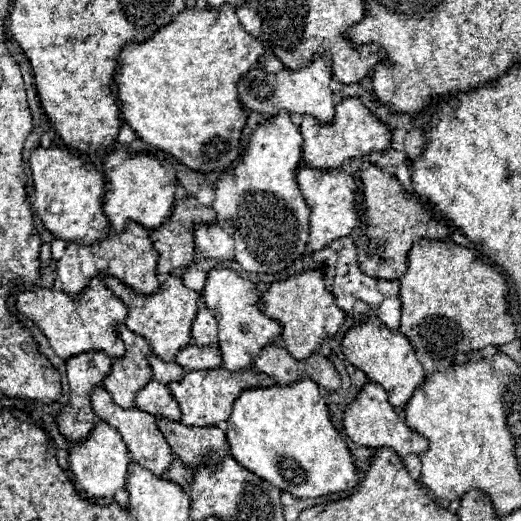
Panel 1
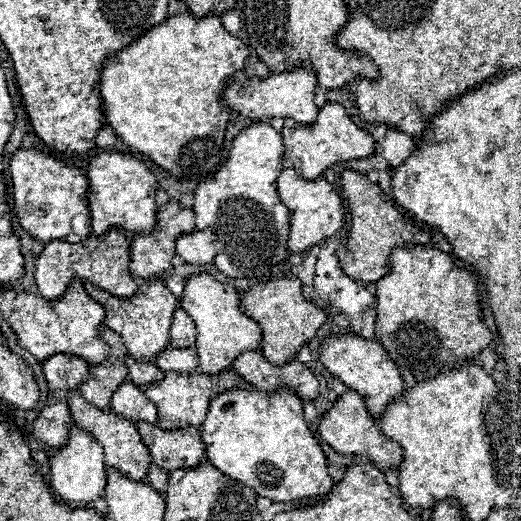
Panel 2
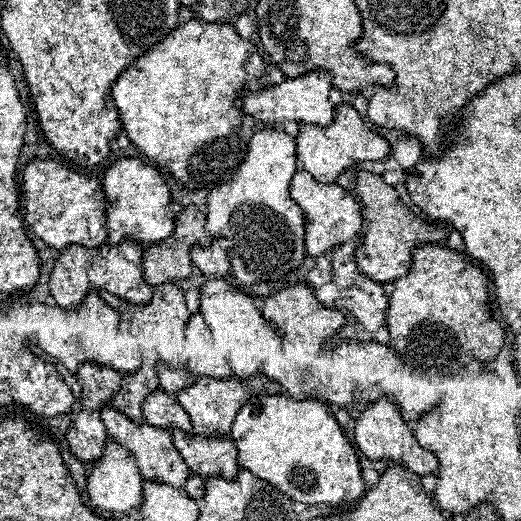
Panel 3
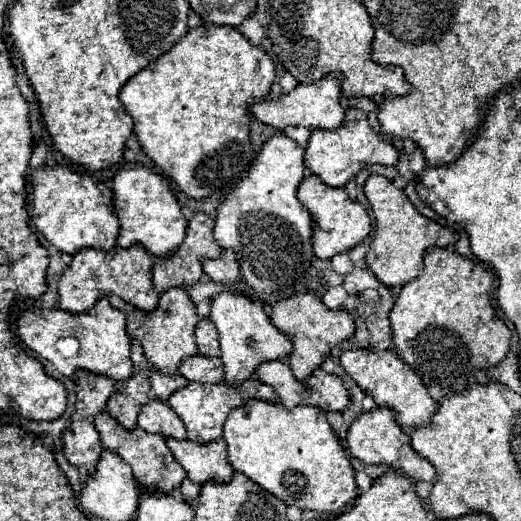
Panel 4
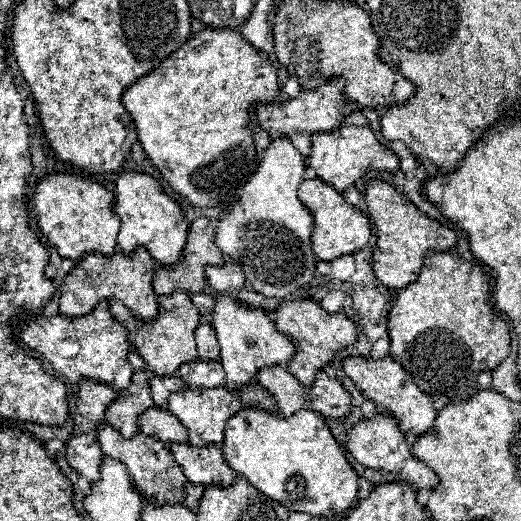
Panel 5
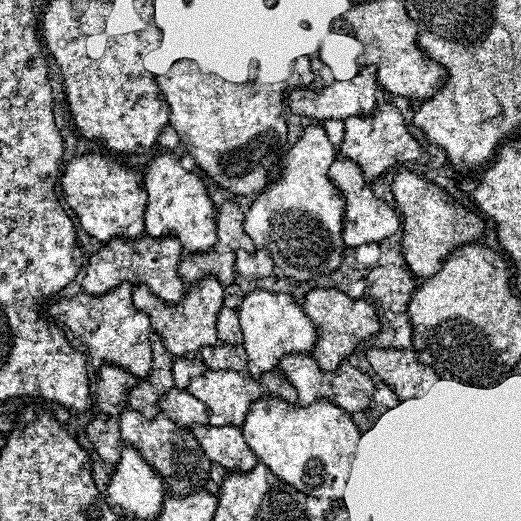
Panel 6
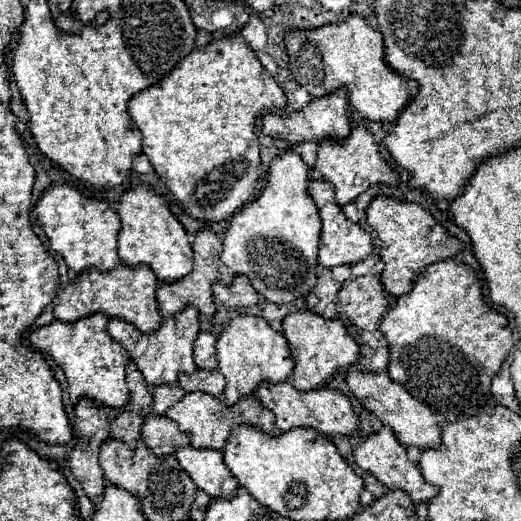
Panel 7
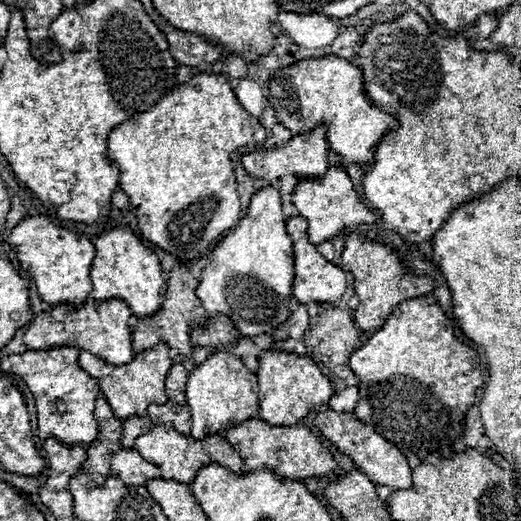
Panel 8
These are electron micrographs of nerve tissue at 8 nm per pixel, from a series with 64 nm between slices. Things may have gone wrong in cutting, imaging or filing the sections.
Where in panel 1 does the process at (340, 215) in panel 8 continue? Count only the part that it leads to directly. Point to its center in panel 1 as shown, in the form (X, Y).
(356, 131)

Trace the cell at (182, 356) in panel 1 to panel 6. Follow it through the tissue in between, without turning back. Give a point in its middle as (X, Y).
(222, 357)

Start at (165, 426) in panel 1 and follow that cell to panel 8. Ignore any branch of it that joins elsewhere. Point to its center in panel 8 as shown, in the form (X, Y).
(181, 509)

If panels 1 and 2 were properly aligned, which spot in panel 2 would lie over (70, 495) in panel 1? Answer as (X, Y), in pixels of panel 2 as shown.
(44, 491)

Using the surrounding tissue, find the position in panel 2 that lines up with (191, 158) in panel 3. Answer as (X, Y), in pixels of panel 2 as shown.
(179, 157)

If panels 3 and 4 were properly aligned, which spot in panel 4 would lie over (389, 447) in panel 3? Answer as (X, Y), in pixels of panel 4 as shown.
(381, 447)

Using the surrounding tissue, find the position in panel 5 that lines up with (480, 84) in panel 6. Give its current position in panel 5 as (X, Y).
(449, 97)

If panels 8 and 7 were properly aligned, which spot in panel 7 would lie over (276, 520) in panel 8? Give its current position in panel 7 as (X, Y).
(308, 488)

